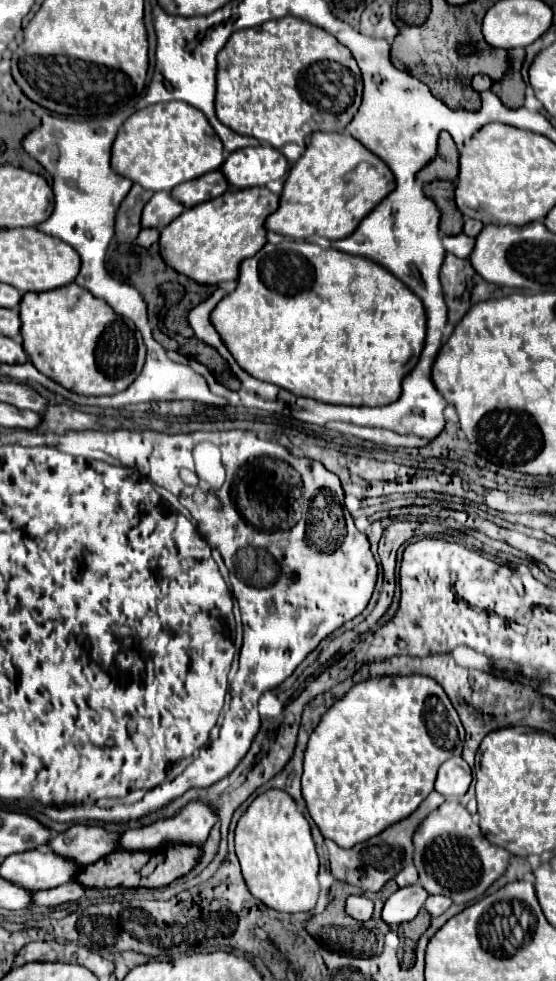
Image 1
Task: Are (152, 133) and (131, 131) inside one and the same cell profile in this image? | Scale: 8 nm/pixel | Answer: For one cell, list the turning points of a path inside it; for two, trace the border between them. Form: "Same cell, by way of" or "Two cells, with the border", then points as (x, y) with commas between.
Same cell, by way of (141, 136)

